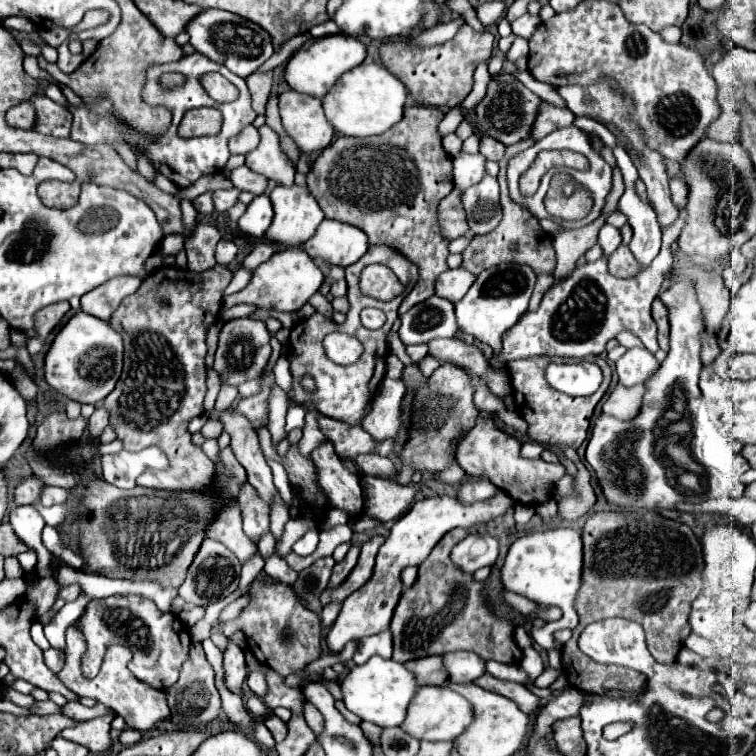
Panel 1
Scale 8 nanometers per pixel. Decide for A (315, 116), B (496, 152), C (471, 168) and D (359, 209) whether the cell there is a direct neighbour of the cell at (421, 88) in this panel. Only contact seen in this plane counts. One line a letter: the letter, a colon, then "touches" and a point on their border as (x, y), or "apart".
A: apart
B: apart
C: apart
D: touches (426, 105)

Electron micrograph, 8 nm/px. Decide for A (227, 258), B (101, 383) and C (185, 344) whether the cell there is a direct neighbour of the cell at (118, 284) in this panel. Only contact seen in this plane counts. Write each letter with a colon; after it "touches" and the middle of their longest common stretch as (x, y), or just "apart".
A: apart
B: touches (93, 315)
C: touches (125, 298)

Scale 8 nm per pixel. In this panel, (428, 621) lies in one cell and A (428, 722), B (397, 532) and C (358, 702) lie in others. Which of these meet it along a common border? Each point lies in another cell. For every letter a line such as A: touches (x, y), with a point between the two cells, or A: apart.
A: apart
B: touches (441, 538)
C: touches (397, 661)

